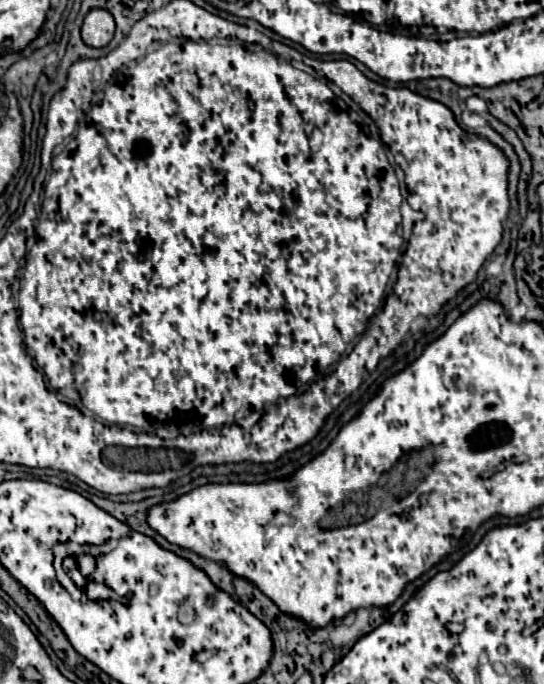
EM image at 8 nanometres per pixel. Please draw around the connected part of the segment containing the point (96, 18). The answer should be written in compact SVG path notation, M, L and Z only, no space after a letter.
M91 10L85 16L81 36L87 46L103 48L111 42L113 34L115 34L115 22L107 10Z

